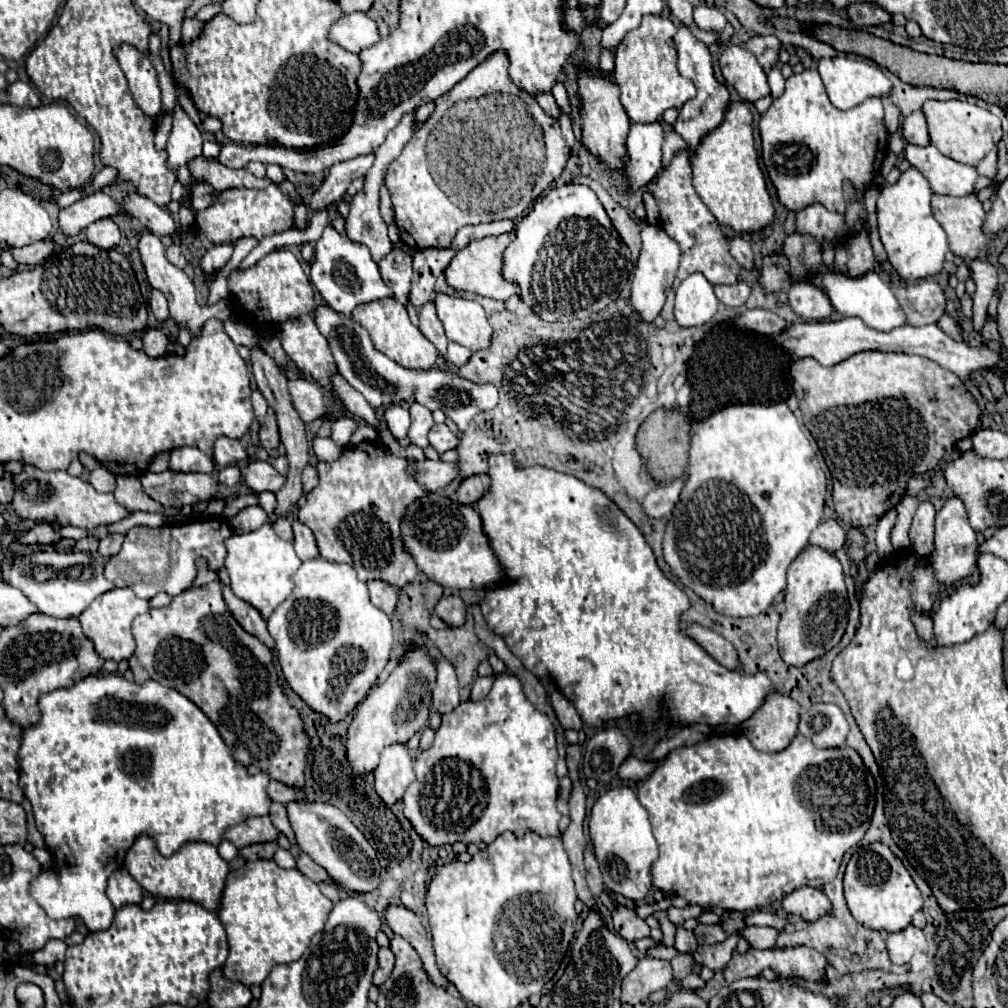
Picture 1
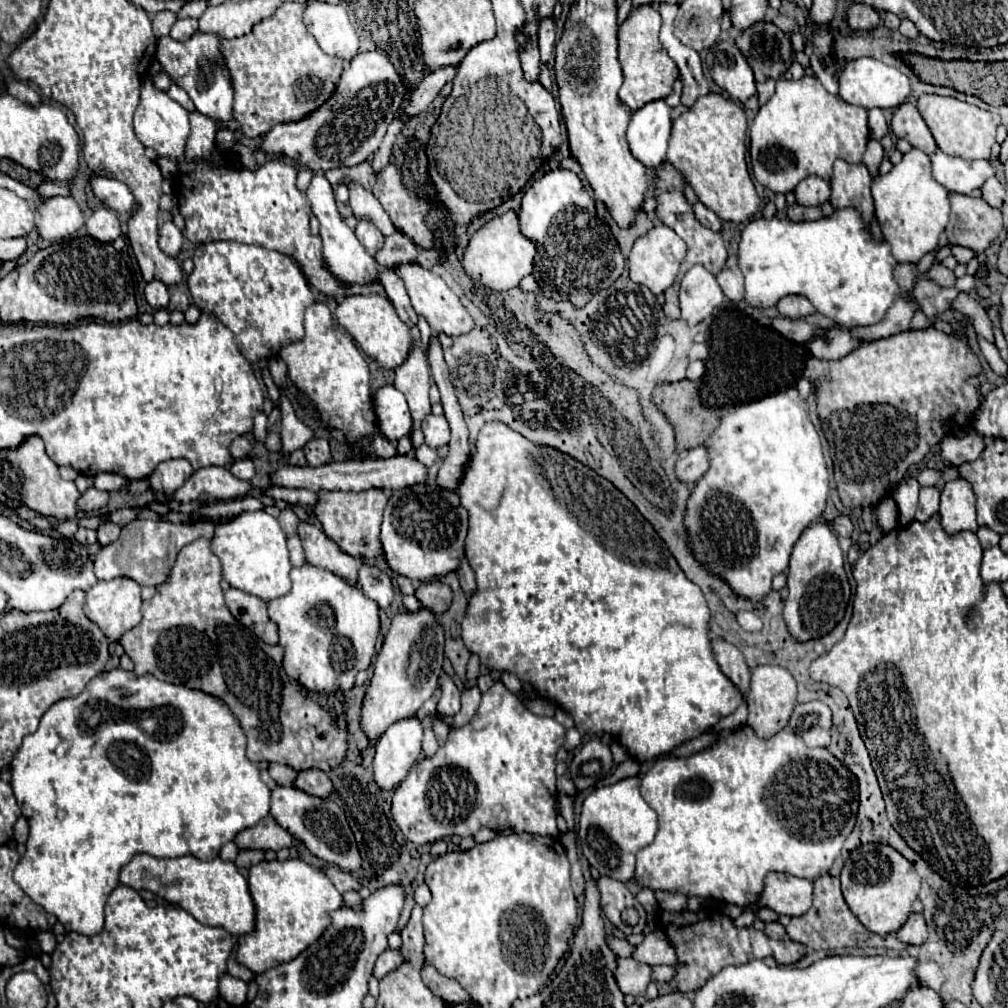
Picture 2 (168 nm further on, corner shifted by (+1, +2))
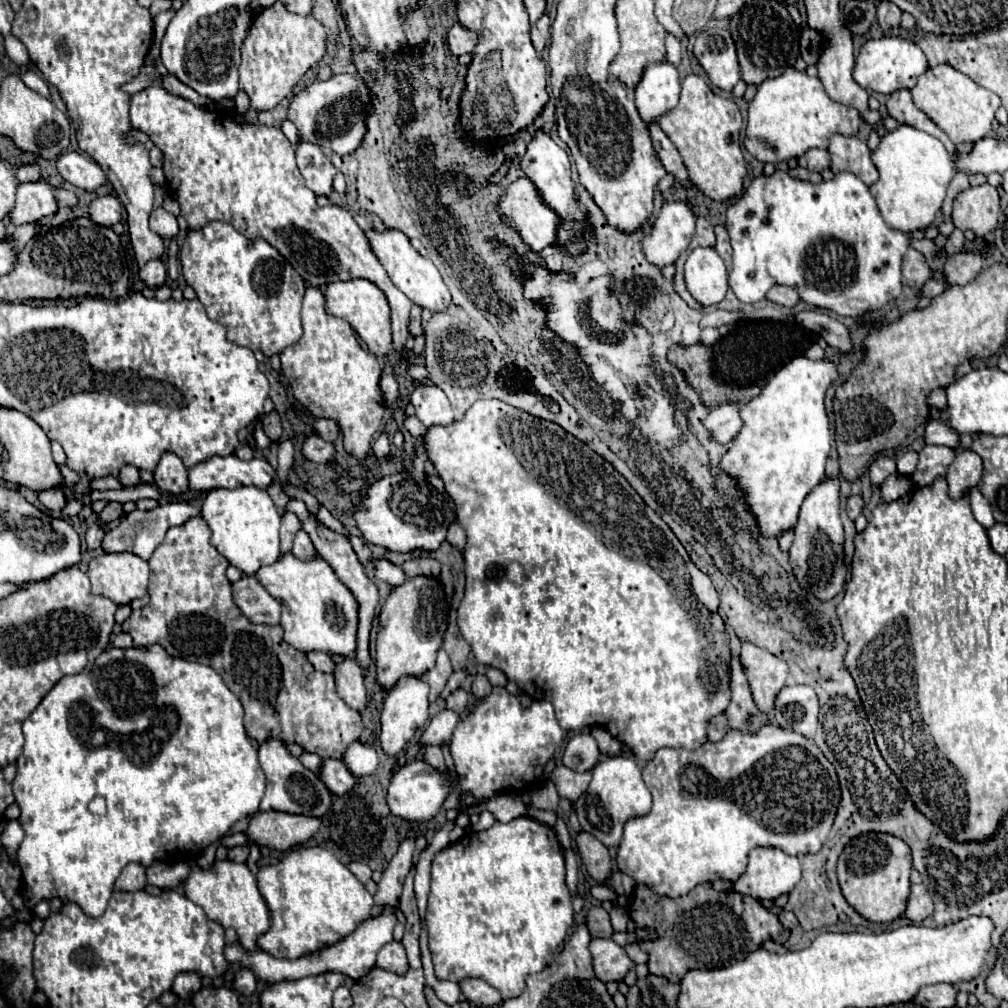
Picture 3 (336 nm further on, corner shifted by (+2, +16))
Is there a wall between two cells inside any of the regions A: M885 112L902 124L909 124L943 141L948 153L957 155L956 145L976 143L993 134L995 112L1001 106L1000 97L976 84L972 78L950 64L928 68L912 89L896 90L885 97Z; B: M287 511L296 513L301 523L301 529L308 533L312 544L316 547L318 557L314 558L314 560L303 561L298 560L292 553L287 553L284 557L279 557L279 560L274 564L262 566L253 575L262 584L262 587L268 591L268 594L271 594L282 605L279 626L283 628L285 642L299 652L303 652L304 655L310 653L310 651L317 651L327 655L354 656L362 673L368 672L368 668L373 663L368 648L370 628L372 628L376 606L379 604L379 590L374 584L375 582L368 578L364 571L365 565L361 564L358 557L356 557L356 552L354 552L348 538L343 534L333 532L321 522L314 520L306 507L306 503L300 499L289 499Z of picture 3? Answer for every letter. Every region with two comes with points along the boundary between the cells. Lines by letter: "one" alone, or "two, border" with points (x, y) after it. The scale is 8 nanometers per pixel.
A: two, border (910, 89), (912, 101), (955, 145)
B: two, border (318, 557), (321, 557), (329, 565), (337, 579), (352, 594), (357, 604), (354, 655)

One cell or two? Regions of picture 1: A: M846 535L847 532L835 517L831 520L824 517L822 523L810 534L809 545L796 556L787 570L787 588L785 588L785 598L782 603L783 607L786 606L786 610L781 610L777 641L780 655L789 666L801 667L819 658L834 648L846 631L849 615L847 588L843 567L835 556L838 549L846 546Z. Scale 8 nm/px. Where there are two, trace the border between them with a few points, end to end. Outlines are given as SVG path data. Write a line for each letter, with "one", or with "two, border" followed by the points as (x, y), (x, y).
A: two, border (809, 545), (818, 545), (834, 553)

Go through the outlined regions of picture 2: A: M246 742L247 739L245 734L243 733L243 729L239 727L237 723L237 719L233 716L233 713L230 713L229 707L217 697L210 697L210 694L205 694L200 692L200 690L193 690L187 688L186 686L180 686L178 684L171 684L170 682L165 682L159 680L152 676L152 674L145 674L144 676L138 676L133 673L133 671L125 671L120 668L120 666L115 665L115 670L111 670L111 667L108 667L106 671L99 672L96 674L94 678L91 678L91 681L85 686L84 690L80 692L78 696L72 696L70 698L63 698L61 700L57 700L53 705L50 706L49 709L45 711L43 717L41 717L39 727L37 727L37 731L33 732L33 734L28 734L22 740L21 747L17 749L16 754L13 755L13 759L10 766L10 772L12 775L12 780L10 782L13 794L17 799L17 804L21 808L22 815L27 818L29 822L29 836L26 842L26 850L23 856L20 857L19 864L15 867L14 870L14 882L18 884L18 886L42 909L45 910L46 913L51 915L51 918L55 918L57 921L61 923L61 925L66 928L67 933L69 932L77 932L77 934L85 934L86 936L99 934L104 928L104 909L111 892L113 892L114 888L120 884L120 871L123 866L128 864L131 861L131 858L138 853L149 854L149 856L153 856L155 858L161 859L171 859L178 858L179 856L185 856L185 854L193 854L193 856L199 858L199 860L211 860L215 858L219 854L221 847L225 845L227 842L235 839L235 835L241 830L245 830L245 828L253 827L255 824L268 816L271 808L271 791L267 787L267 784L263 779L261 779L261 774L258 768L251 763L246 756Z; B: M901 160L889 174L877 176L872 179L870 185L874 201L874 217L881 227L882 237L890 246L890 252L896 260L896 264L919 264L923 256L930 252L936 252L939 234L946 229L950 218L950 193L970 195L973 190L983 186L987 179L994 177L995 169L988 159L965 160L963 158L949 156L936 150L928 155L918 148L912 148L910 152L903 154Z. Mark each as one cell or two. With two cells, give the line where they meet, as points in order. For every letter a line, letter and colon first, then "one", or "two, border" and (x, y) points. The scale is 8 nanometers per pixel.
A: one
B: two, border (930, 155), (931, 176), (950, 192)

